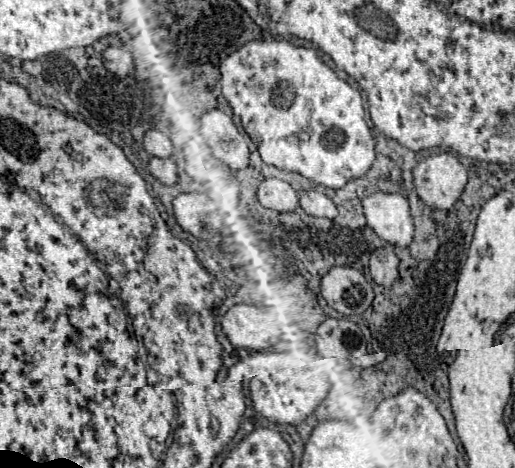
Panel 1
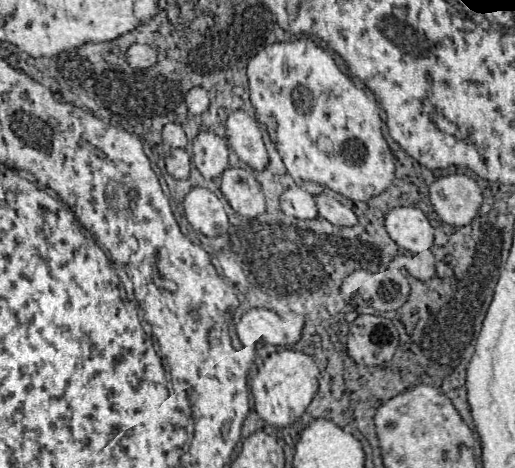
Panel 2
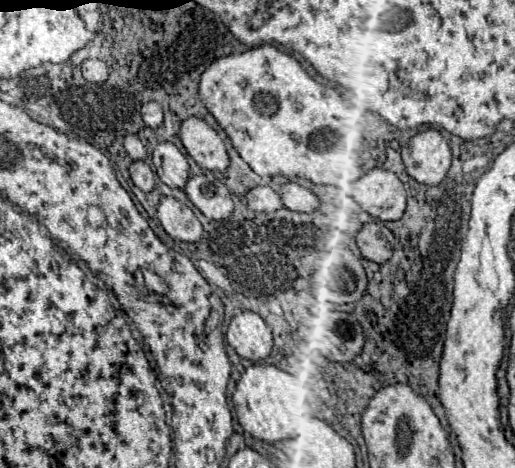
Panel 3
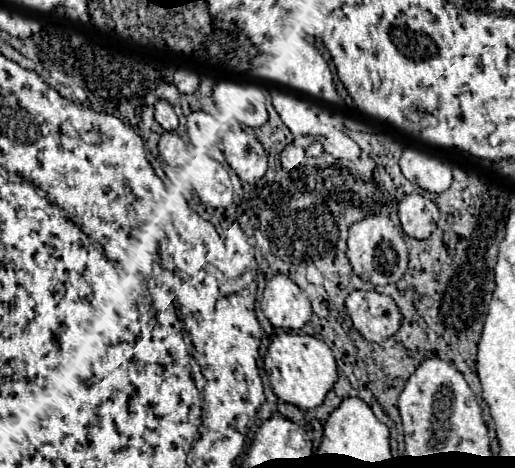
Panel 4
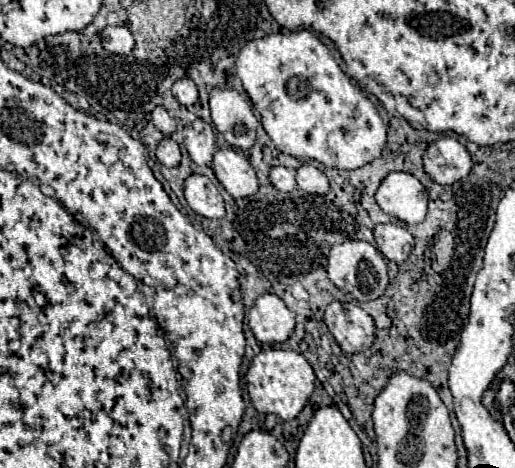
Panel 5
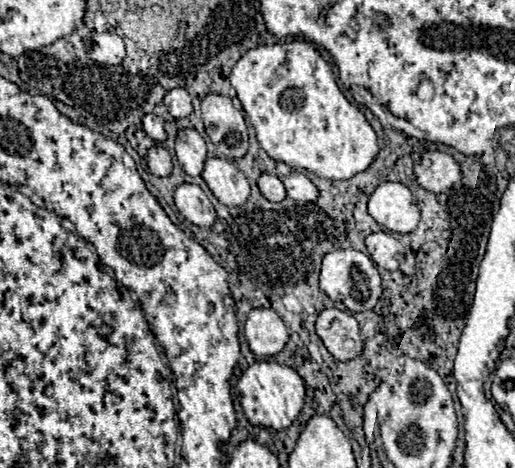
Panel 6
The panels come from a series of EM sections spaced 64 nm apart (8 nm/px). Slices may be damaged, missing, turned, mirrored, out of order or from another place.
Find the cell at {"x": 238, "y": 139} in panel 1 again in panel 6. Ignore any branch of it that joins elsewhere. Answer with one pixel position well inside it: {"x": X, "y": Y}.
{"x": 226, "y": 126}

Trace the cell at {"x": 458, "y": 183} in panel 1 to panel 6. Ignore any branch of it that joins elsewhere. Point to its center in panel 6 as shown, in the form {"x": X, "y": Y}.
{"x": 437, "y": 171}

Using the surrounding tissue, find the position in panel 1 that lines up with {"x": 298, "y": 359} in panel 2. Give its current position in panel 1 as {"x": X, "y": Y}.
{"x": 276, "y": 361}

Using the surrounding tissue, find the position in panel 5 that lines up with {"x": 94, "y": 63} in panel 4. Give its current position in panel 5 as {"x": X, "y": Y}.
{"x": 98, "y": 76}

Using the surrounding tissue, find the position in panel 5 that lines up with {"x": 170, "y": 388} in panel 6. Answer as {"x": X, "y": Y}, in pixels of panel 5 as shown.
{"x": 176, "y": 376}

